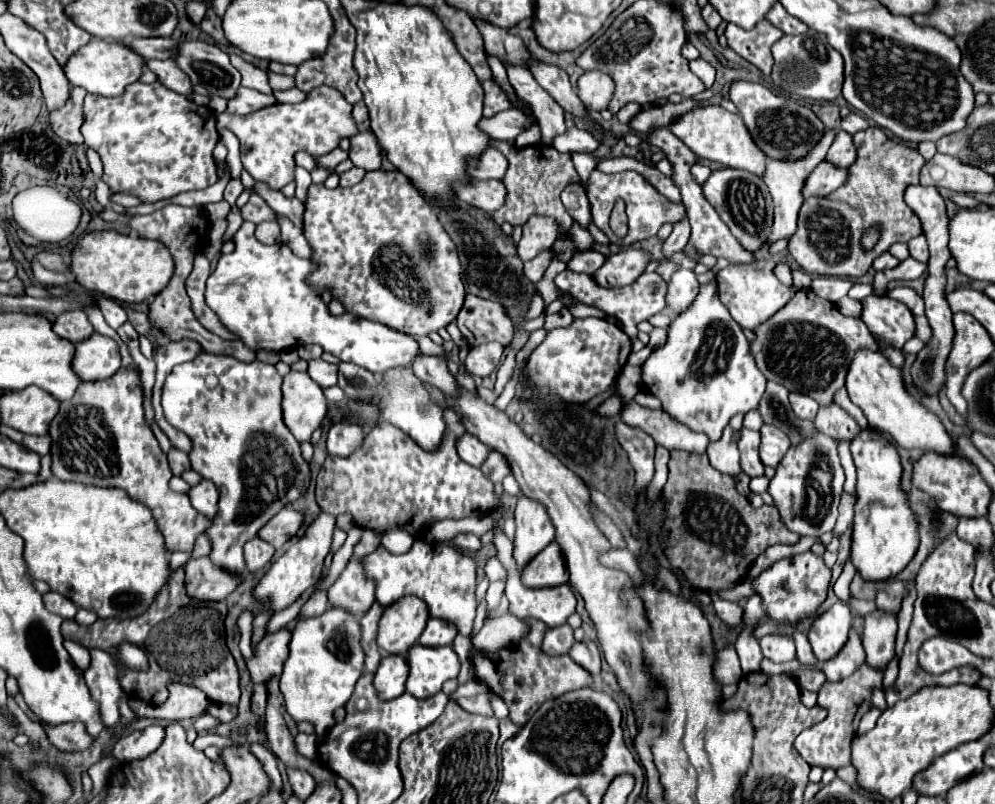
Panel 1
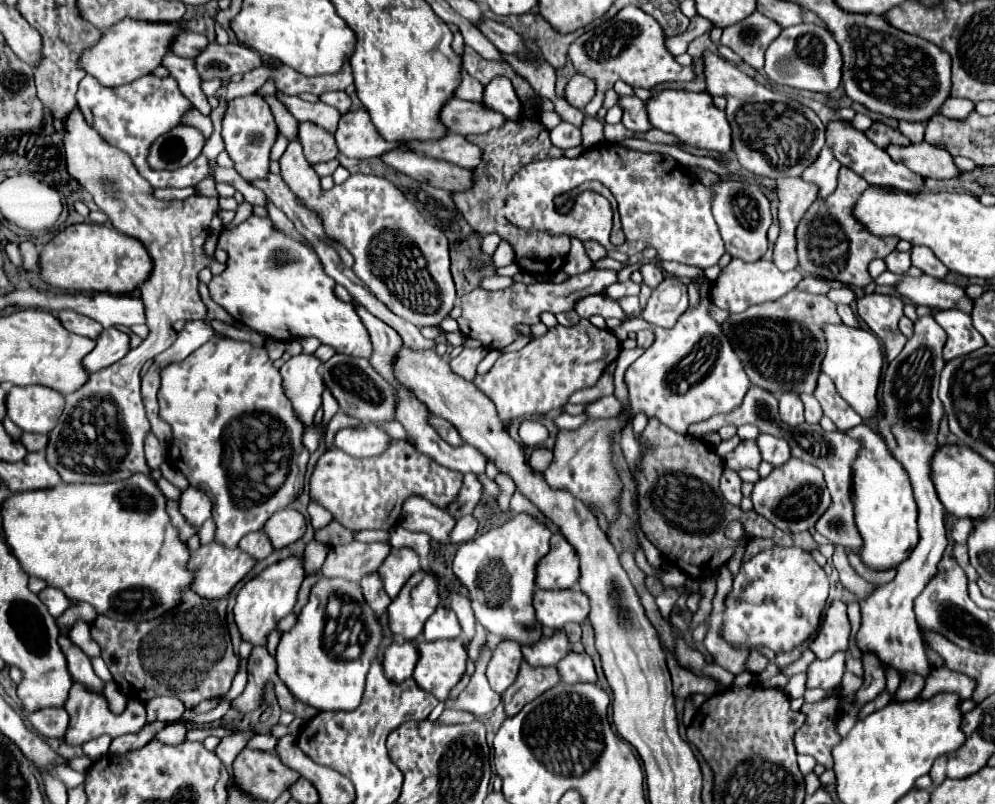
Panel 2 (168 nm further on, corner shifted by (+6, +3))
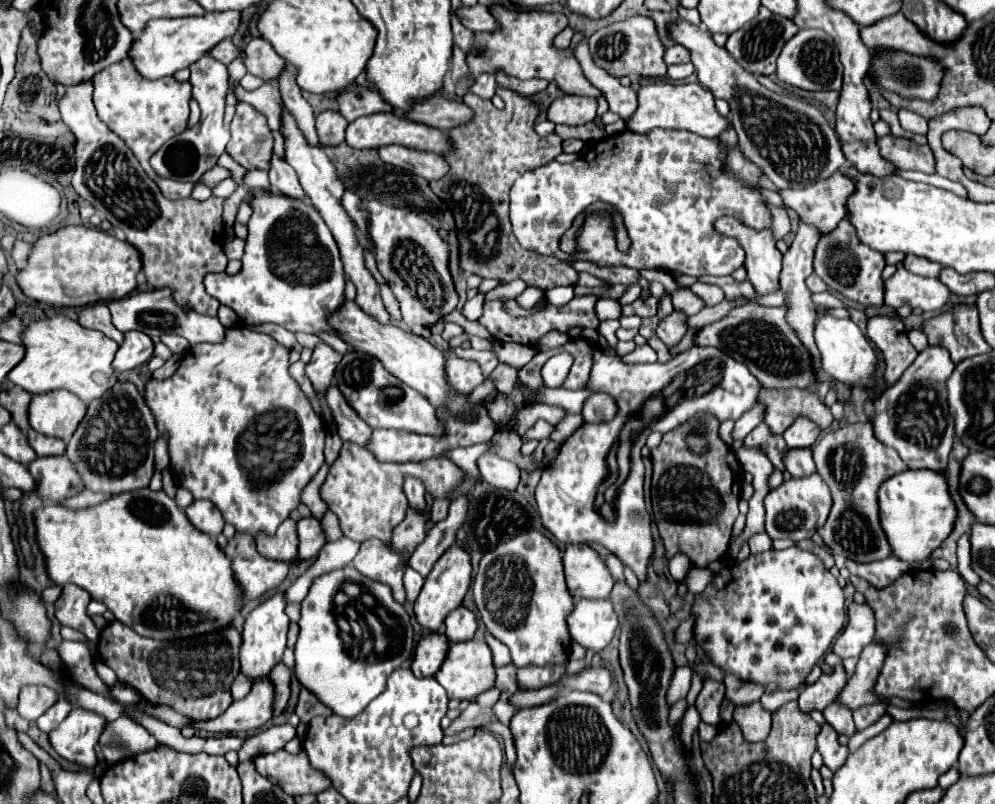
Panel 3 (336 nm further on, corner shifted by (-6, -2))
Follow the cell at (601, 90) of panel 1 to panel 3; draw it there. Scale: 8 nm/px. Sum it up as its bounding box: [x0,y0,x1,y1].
[546,96,596,126]

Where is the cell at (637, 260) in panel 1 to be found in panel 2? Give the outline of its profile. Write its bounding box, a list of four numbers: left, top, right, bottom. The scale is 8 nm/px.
[458,269,618,349]

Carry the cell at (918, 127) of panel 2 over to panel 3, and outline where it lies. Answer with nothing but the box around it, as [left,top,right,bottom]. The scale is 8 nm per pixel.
[898,108,928,134]

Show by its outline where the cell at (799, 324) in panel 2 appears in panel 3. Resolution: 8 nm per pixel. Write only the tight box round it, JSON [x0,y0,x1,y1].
[696,276,814,388]

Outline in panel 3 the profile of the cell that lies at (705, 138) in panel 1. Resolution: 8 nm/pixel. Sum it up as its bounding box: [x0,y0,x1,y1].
[626,82,728,138]

